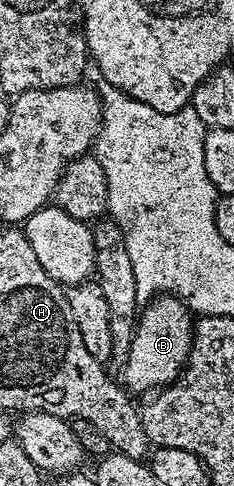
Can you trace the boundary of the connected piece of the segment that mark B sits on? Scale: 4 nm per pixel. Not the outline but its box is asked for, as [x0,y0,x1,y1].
[120,294,196,393]

